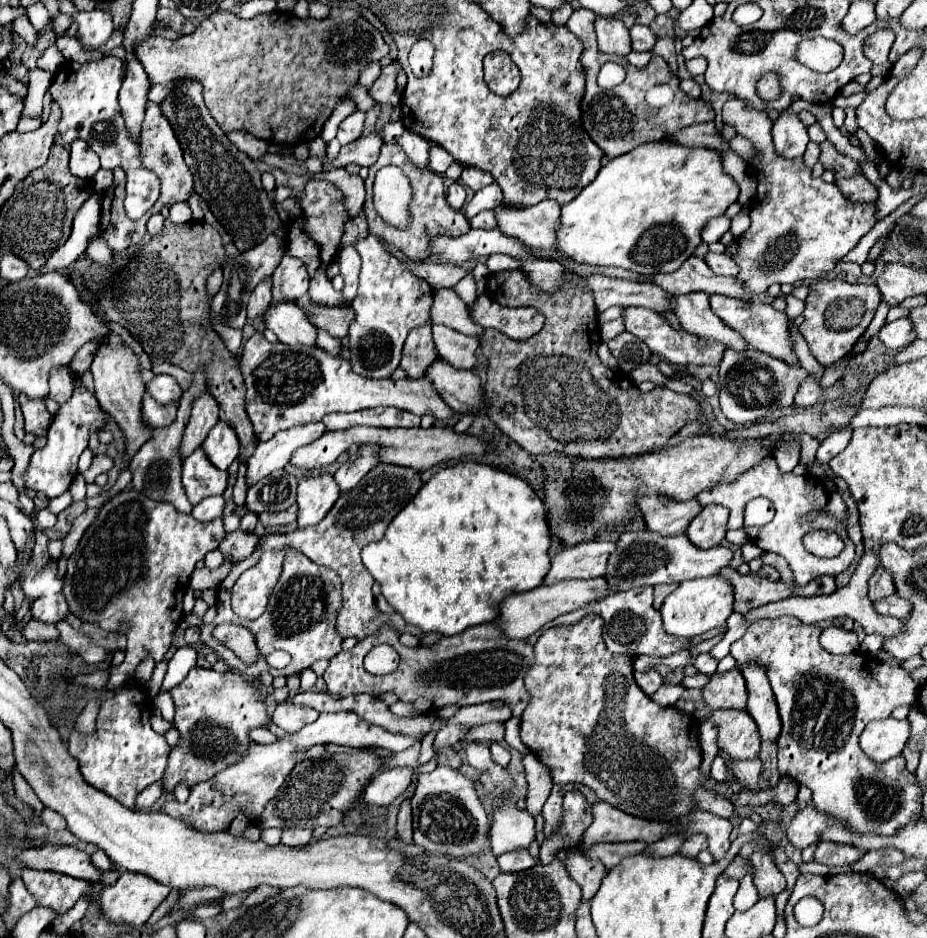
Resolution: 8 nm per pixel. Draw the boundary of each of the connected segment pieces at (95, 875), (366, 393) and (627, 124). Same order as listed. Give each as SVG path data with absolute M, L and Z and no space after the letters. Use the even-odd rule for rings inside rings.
M47 844L43 848L27 848L17 854L17 862L21 862L27 868L37 870L51 870L61 872L73 878L83 878L89 882L103 882L105 886L113 884L119 878L117 870L111 870L107 874L101 874L93 864L89 854L77 850L75 846L57 846Z
M255 332L243 346L239 362L247 386L247 414L259 440L273 438L279 430L319 422L329 412L355 412L377 406L409 410L417 416L433 414L437 420L449 420L453 410L441 400L427 378L419 380L371 380L355 374L349 360L333 356L319 346L271 344L261 332Z
M579 8L573 12L573 16L567 22L567 28L583 42L583 54L581 54L581 64L583 64L583 74L585 74L585 94L581 98L581 122L591 140L605 152L607 158L623 156L625 152L637 148L639 144L655 138L669 138L669 134L683 130L685 126L693 126L699 122L711 122L713 120L713 108L703 102L703 100L693 100L689 98L681 88L679 88L679 78L671 74L667 62L661 56L653 56L651 62L645 68L635 68L635 66L625 66L625 80L615 86L613 90L601 90L595 80L597 72L605 62L617 62L623 64L621 56L609 56L597 50L597 37L595 32L595 14L591 10ZM669 84L673 88L673 100L669 104L663 104L659 108L651 108L647 102L647 92L653 86L663 86Z

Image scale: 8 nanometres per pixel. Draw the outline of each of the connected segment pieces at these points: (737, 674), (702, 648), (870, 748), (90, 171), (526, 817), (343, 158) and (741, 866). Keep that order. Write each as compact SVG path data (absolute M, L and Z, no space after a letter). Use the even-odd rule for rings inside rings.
M733 668L725 674L713 674L703 688L703 698L705 698L705 710L699 712L699 718L717 708L745 710L747 684L741 670Z
M718 634L708 640L697 644L697 646L690 649L692 656L695 657L700 653L708 653L711 650L711 648L713 648L713 646L715 646L723 638L723 636L724 634Z
M875 720L869 722L861 734L861 750L877 764L899 756L911 734L909 720Z
M77 140L77 142L71 144L69 170L71 170L73 176L79 176L79 178L93 178L95 172L99 170L99 158L97 158L97 154L83 140Z
M497 798L493 804L491 850L501 856L515 848L529 848L535 838L535 820L527 810L517 808L507 798Z
M371 132L367 136L357 138L357 142L351 142L349 146L343 146L339 156L335 158L335 162L329 168L343 168L347 164L359 164L359 166L371 166L377 162L379 158L379 150L381 150L381 136L379 132Z
M737 856L737 860L733 860L733 862L725 868L725 872L723 872L723 876L733 878L733 880L741 880L745 874L747 874L747 868L745 868L745 862L741 862L741 856Z

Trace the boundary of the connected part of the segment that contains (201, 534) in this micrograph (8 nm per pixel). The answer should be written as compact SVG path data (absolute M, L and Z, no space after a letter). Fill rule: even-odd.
M123 490L107 500L95 522L69 556L63 594L71 614L83 622L95 622L103 630L117 630L121 622L131 622L129 644L147 652L127 652L123 664L111 666L107 686L121 686L133 678L137 664L149 654L161 662L171 646L171 632L183 618L183 596L195 564L207 552L217 550L225 538L221 518L197 522L191 514L177 512L167 502L149 500L135 490Z

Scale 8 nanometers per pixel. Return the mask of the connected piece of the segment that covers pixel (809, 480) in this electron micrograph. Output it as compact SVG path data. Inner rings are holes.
M765 460L761 466L755 466L751 468L749 472L742 474L733 482L722 484L713 488L713 490L705 490L697 496L697 500L701 502L701 506L711 506L711 504L721 504L725 508L729 508L731 516L729 516L729 522L727 522L727 530L739 530L743 528L749 538L755 540L755 544L765 550L765 552L775 552L779 556L783 556L789 564L789 568L793 570L793 580L797 584L807 584L819 576L839 576L841 572L845 572L849 568L849 564L853 562L855 558L855 546L853 542L849 540L847 536L847 530L837 524L835 520L813 520L809 524L797 524L797 518L805 512L817 512L821 510L825 504L827 504L827 492L825 492L825 486L821 480L817 480L815 476L795 476L795 474L781 474L775 460ZM753 498L767 498L773 502L775 506L775 518L757 528L757 526L745 526L743 524L743 512L745 512L745 506L749 500ZM817 498L819 498L819 504L817 504ZM813 530L827 530L827 532L835 532L843 542L845 542L845 548L839 556L835 558L819 558L815 554L809 554L801 542L801 538L807 534L807 532L813 532Z

